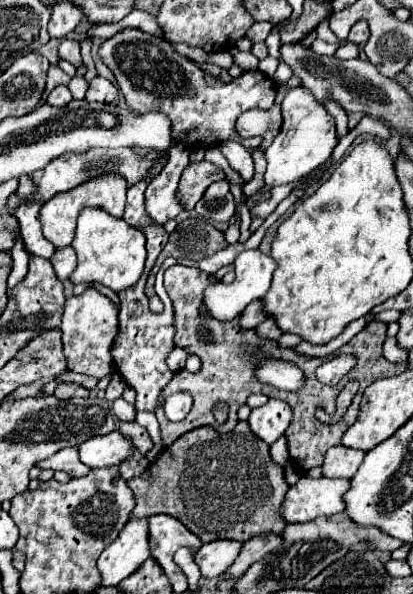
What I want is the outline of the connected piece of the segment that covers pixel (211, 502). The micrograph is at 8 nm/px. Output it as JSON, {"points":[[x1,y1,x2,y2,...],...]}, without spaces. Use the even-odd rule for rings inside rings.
{"points":[[239,421,233,433,197,427,181,435,161,451,159,459,153,461,145,473,127,481,127,485,137,501,131,517,151,517,157,513,173,515,203,543,215,539,249,539,225,577,243,575,249,565,283,545,283,537,273,533,283,533,287,525,281,517,281,505,289,485,285,487,283,467,271,461,269,445,251,433,247,421]]}

